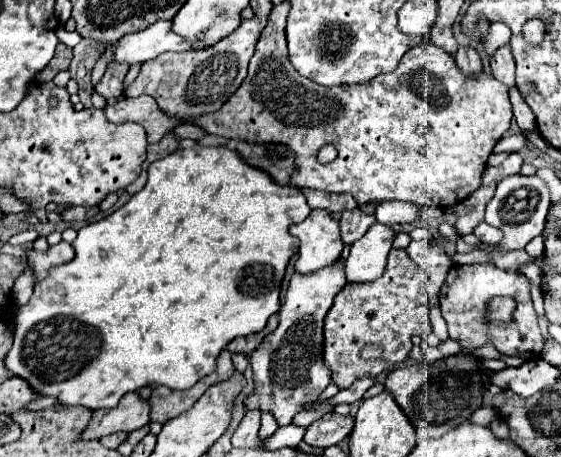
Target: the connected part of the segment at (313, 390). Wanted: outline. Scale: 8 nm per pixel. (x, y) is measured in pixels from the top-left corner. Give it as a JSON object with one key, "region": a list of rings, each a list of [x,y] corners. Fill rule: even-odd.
{"region":[[[343,261],[317,273],[295,273],[289,281],[285,301],[279,309],[277,329],[251,353],[255,389],[245,397],[247,411],[269,411],[279,425],[289,425],[293,417],[313,403],[331,383],[331,371],[323,361],[323,319],[333,305],[333,297],[345,287]]]}

